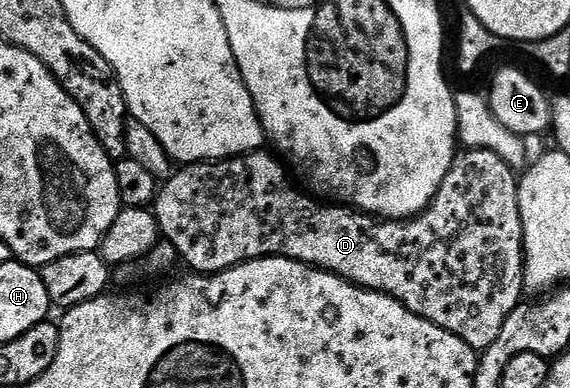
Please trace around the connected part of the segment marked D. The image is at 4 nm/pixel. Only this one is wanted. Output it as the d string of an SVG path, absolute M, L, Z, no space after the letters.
M465 149L457 153L444 178L441 180L437 192L432 197L430 205L420 214L407 220L381 220L379 217L357 210L347 204L329 204L324 200L317 200L311 193L303 189L295 190L288 183L284 175L285 167L275 162L265 152L238 154L234 158L222 158L215 162L193 162L177 169L159 187L154 199L154 213L156 222L160 225L163 241L169 242L175 248L177 255L189 266L189 271L198 274L217 274L222 270L229 270L240 262L253 262L255 258L289 258L295 262L305 262L307 266L317 266L319 270L328 270L352 282L355 286L362 286L366 290L378 290L382 294L389 294L398 299L410 312L438 324L438 328L446 328L454 336L458 336L468 346L477 352L482 352L494 340L498 340L498 332L502 332L502 324L506 324L506 316L519 306L525 297L524 288L524 233L522 232L521 216L518 212L518 185L517 175L511 166L492 151L479 149Z

